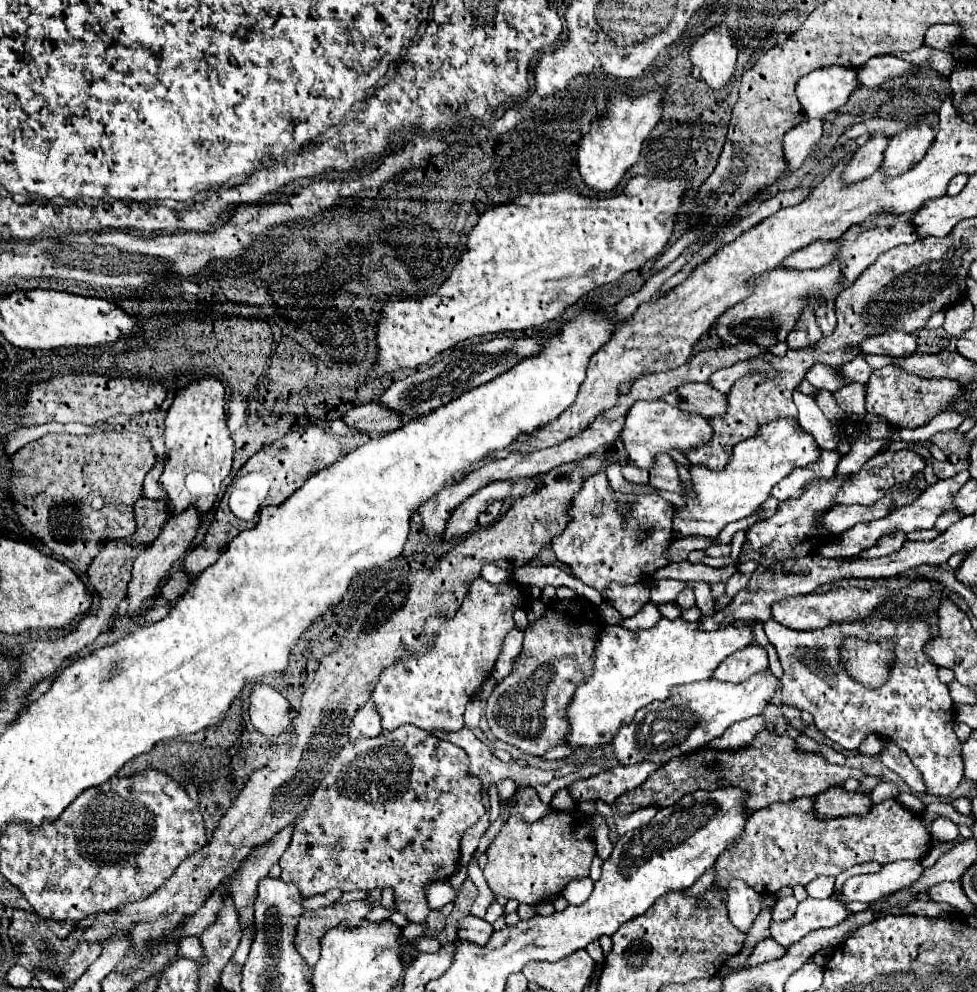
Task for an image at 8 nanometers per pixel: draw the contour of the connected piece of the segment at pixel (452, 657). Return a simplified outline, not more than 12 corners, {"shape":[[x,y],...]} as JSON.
{"shape":[[477,579],[435,645],[383,671],[383,729],[461,729],[525,603]]}

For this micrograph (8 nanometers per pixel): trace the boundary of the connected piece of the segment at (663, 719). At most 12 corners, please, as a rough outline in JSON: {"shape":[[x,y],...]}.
{"shape":[[775,675],[675,687],[611,743],[619,765],[665,765],[761,715]]}

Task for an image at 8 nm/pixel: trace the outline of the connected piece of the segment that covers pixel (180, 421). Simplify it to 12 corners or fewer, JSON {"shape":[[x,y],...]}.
{"shape":[[223,383],[177,391],[159,485],[181,513],[213,507],[231,471]]}

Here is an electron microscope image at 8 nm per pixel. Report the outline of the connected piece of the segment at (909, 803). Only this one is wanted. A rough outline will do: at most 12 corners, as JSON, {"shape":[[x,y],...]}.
{"shape":[[899,793],[901,801],[909,811],[921,813],[923,803],[913,793]]}

